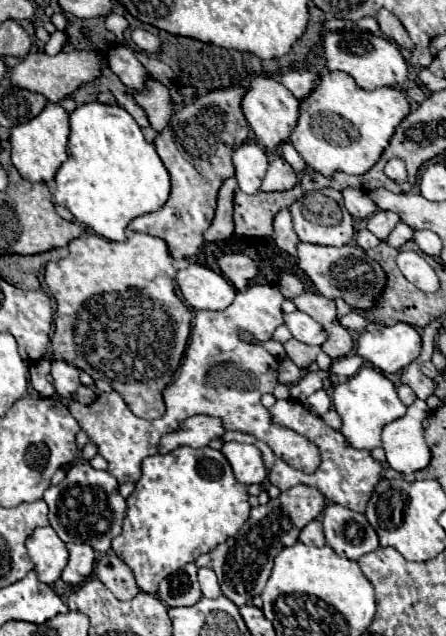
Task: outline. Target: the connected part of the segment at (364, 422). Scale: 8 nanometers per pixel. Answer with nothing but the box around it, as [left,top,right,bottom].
[333,367,407,451]

